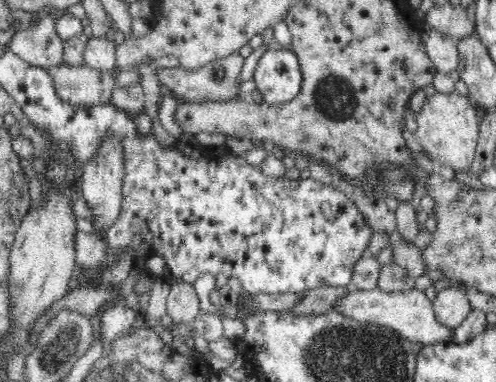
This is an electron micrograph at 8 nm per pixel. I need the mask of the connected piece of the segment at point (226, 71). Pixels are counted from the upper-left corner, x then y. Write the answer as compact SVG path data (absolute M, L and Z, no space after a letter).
M234 52L230 56L214 59L204 66L200 67L200 72L186 71L182 67L176 68L156 68L156 75L160 83L173 92L173 95L183 103L204 103L207 102L225 102L237 100L240 93L240 83L238 77L242 72L244 58Z

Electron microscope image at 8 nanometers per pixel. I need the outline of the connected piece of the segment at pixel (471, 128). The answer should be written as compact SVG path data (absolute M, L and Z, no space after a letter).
M438 92L424 102L422 110L415 116L415 138L422 150L436 165L448 165L454 171L468 171L475 157L480 134L478 116L470 98L455 92Z

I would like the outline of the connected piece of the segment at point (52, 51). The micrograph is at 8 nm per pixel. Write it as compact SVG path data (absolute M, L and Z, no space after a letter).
M54 14L39 20L35 27L16 32L9 49L24 62L38 68L63 64L63 41L56 31Z

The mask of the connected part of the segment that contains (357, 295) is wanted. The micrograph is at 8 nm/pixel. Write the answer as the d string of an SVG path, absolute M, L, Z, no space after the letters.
M376 287L370 290L351 289L348 294L341 296L333 308L335 312L343 313L348 318L359 320L359 326L365 324L378 324L392 328L400 336L411 340L413 343L422 342L423 345L434 343L448 343L451 339L452 330L447 325L440 324L435 319L433 304L424 291L416 288L408 291L389 293Z

